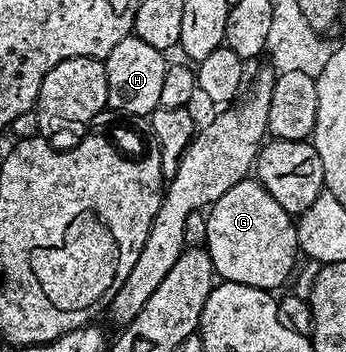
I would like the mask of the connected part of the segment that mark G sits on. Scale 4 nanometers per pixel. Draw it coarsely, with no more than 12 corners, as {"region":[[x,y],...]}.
{"region":[[247,177],[211,205],[221,280],[271,292],[298,256],[296,224]]}

